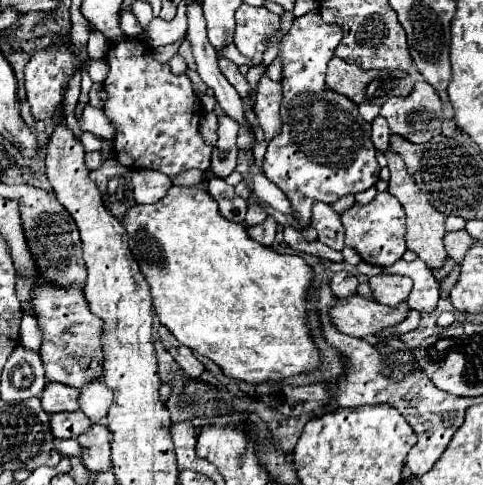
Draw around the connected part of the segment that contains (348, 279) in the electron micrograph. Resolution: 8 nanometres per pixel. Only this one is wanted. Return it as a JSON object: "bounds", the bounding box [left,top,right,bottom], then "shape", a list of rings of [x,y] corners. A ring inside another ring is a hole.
{"bounds":[329,272,357,298],"shape":[[[335,272],[329,280],[329,286],[331,286],[331,292],[337,296],[337,298],[343,298],[343,296],[351,296],[355,294],[355,288],[357,288],[357,278],[349,272]]]}

